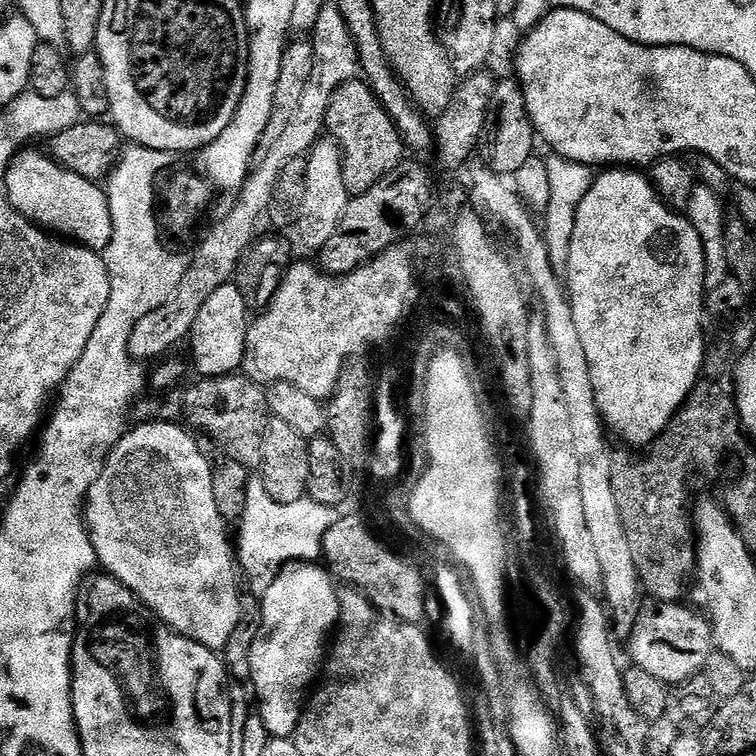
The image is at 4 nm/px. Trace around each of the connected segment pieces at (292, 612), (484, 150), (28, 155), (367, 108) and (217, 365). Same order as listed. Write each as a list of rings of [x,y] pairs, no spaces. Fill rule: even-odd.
[[[317,564],[284,565],[260,600],[262,624],[254,650],[250,650],[250,688],[256,691],[256,700],[260,703],[258,714],[262,722],[266,722],[269,737],[277,740],[295,737],[298,722],[304,715],[306,697],[325,663],[326,649],[340,618],[337,581],[327,567]]]
[[[515,78],[497,79],[494,95],[488,99],[486,122],[482,126],[478,145],[479,155],[484,155],[483,163],[490,171],[503,178],[515,177],[526,160],[537,151],[536,144],[538,145],[538,137],[532,126],[530,114],[526,110],[526,100],[524,92],[520,89],[520,81]]]
[[[28,151],[17,152],[2,182],[12,209],[49,233],[59,234],[81,248],[103,253],[114,234],[107,191],[97,181],[87,180],[69,168],[63,168],[51,155]]]
[[[363,79],[346,82],[330,98],[328,113],[324,119],[327,135],[340,147],[342,156],[342,178],[346,182],[349,197],[370,190],[386,174],[405,163],[406,145],[404,137],[398,134],[396,124],[386,114],[382,102]]]
[[[235,282],[218,286],[210,299],[198,310],[190,337],[192,360],[201,377],[230,376],[241,371],[250,323],[250,309]]]

